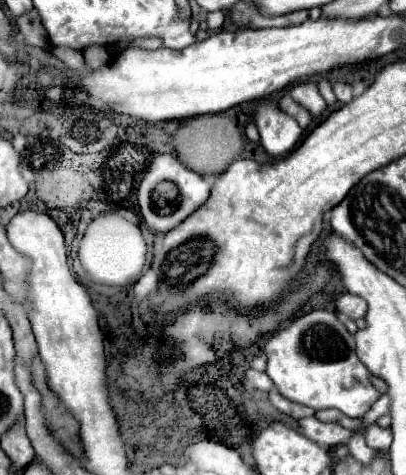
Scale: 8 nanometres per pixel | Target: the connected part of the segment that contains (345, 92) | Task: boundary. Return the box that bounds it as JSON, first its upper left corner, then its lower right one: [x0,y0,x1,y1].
[331,80,352,104]

